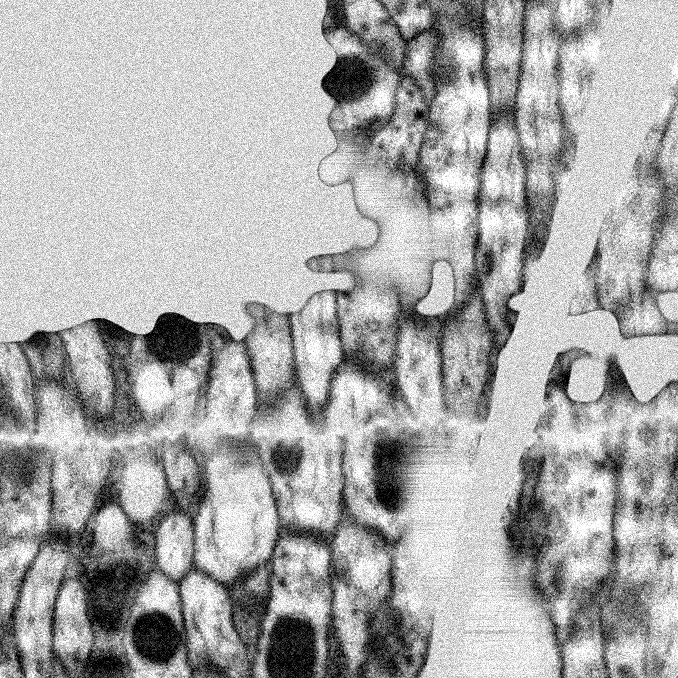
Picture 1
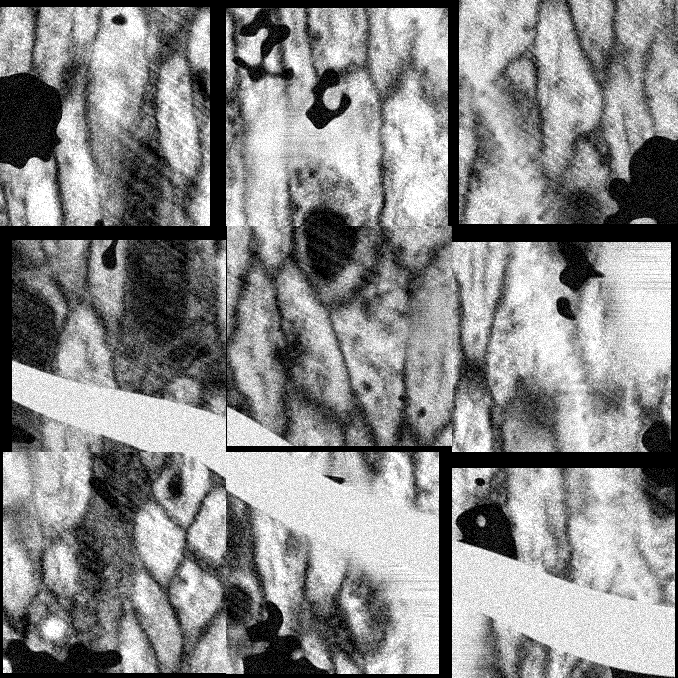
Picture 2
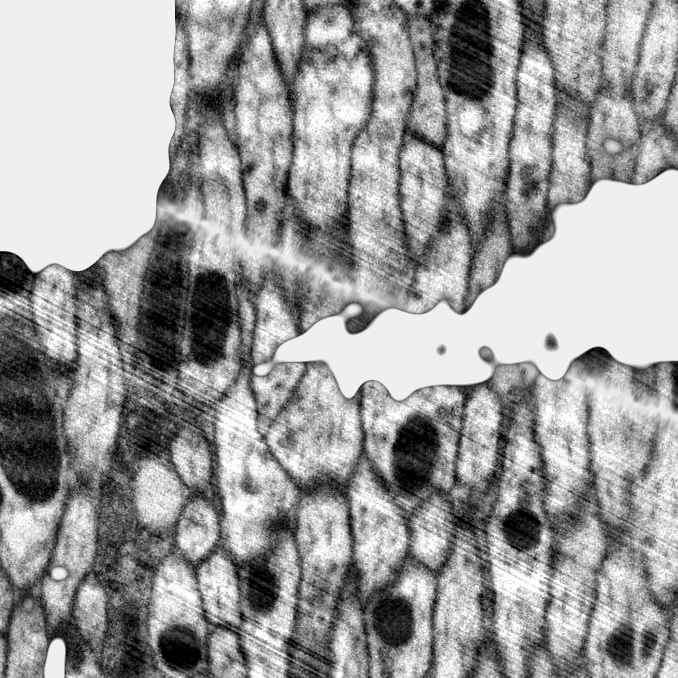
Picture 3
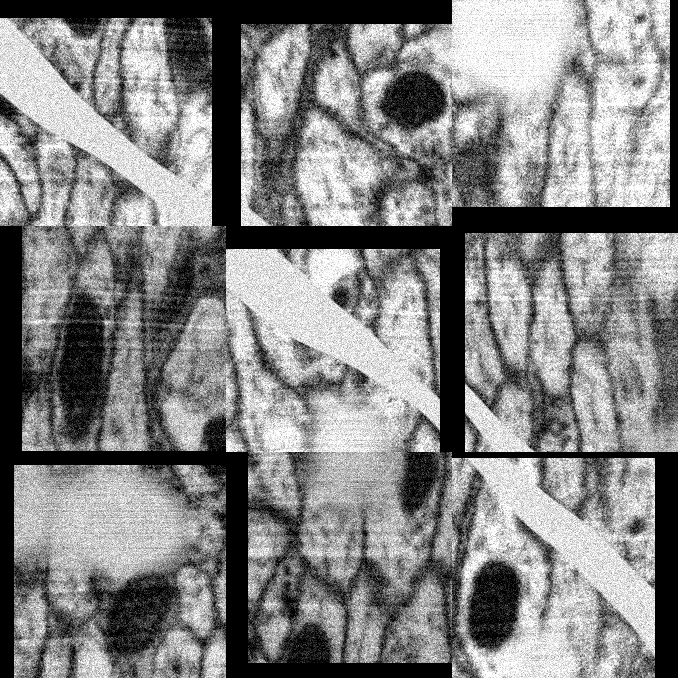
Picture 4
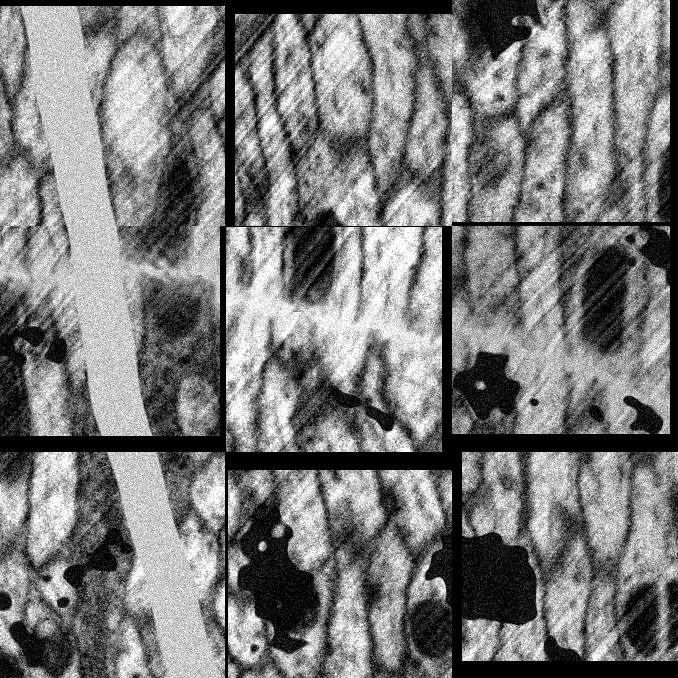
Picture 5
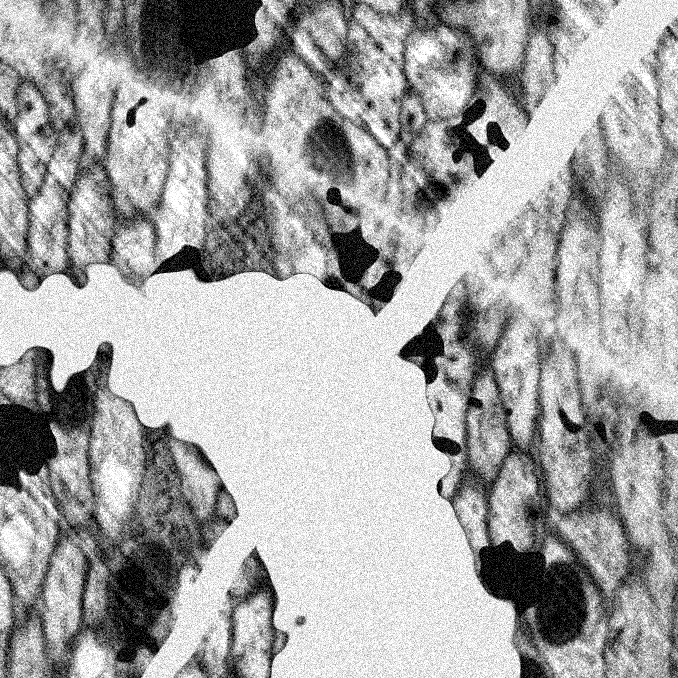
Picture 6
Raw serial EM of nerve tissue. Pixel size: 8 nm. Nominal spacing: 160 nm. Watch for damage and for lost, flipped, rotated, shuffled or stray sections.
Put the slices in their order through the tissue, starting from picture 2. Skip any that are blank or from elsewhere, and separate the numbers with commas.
2, 5, 3, 1, 4, 6

